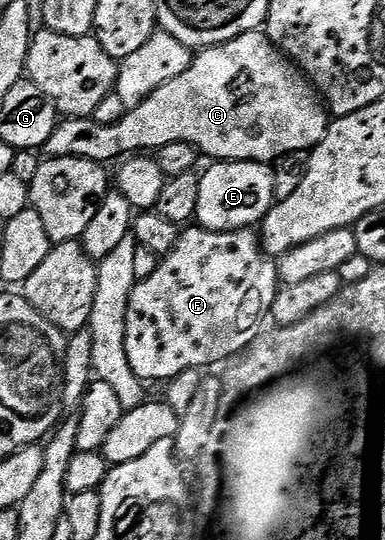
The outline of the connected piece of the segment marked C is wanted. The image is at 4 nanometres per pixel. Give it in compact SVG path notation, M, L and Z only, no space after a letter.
M258 29L253 32L245 32L228 42L222 42L219 46L209 46L205 50L198 51L192 57L189 68L185 68L185 72L181 72L181 76L173 76L173 80L169 80L169 84L161 84L161 88L157 88L157 92L153 92L148 98L141 100L141 104L137 104L137 108L128 110L125 116L121 116L121 120L117 120L113 124L101 124L96 122L94 117L63 118L56 125L53 136L49 136L49 140L42 146L41 150L47 158L84 158L85 160L93 160L100 164L108 164L107 162L113 161L114 158L123 160L128 156L138 155L140 152L157 152L165 144L184 142L195 147L200 155L208 154L208 159L211 160L218 160L220 162L266 162L271 164L274 163L275 159L286 154L292 154L298 150L308 152L314 150L318 142L325 136L328 125L328 111L325 109L316 87L309 81L306 73L300 70L278 46L273 45L262 29Z

